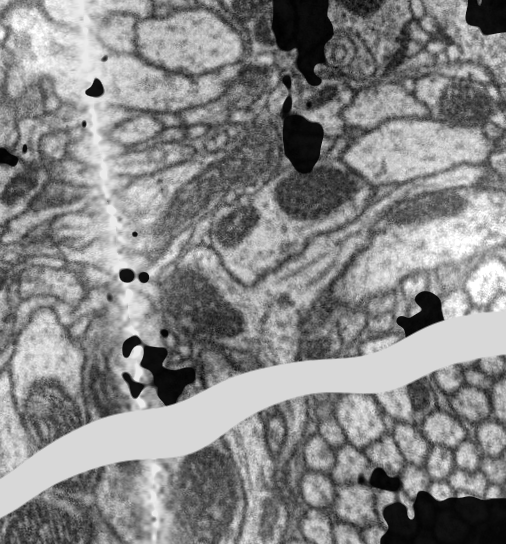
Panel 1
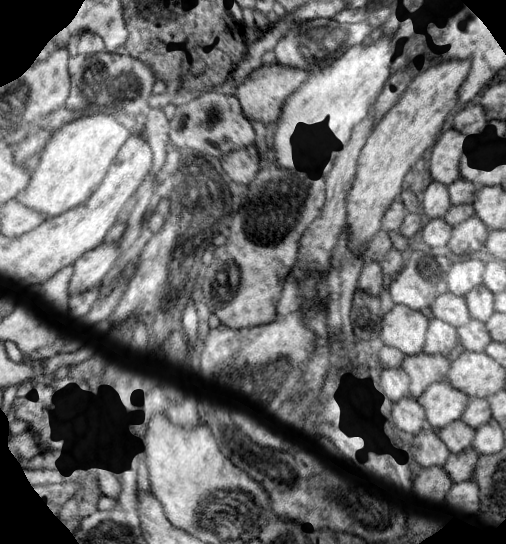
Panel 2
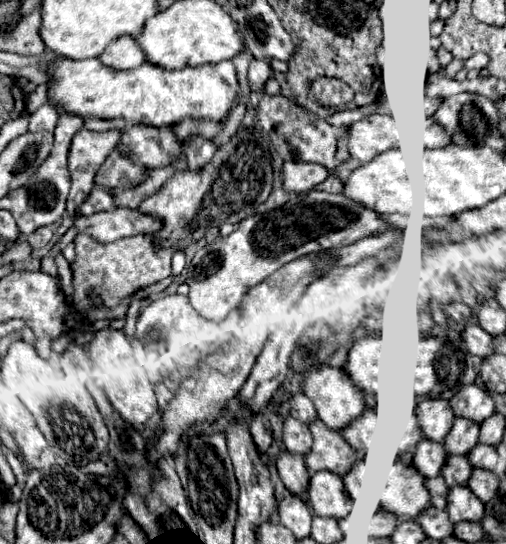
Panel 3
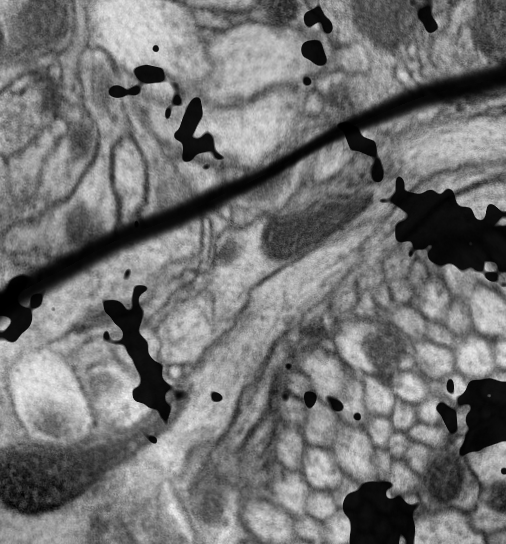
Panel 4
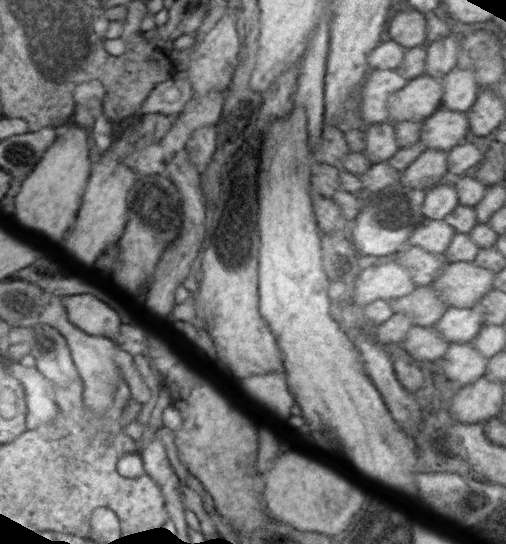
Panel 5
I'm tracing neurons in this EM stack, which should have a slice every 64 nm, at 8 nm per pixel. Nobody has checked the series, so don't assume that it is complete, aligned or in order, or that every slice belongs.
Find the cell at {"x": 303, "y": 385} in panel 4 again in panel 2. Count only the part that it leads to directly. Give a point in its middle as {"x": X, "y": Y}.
{"x": 389, "y": 357}

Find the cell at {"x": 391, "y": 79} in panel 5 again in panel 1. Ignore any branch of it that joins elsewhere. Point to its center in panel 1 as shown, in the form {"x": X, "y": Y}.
{"x": 491, "y": 275}

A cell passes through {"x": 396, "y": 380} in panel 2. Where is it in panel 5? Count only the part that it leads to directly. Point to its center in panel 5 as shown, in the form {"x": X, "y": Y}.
{"x": 392, "y": 332}

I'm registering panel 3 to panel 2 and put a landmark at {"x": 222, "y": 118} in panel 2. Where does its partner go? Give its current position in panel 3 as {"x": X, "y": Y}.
{"x": 307, "y": 134}

